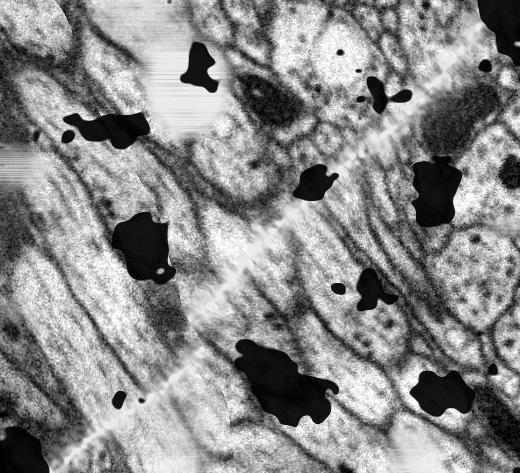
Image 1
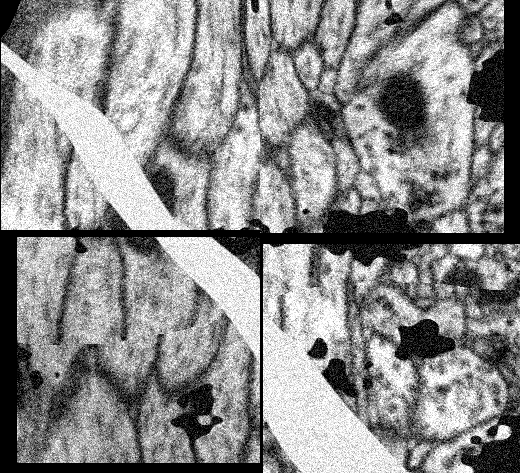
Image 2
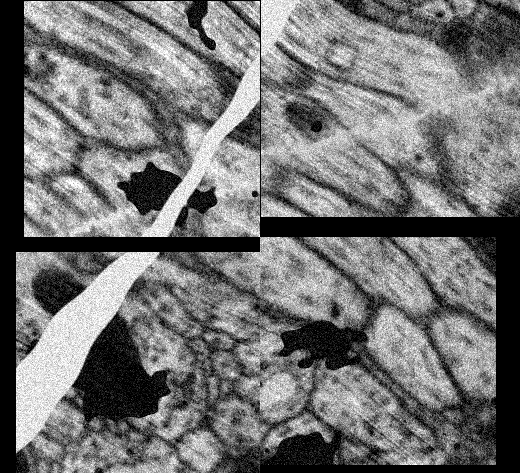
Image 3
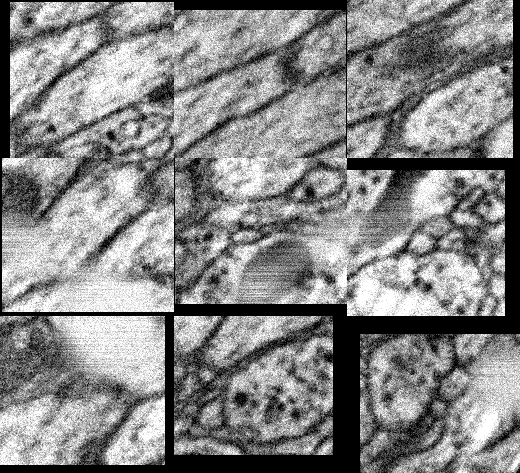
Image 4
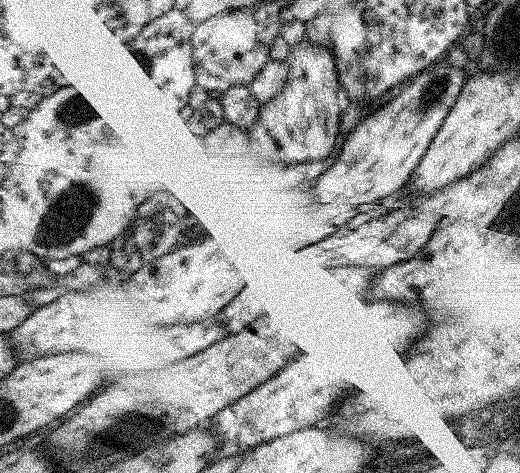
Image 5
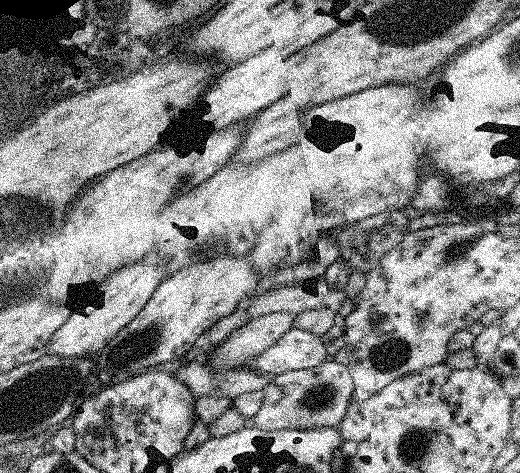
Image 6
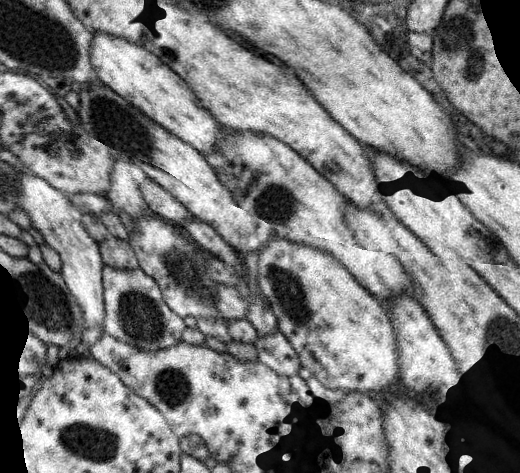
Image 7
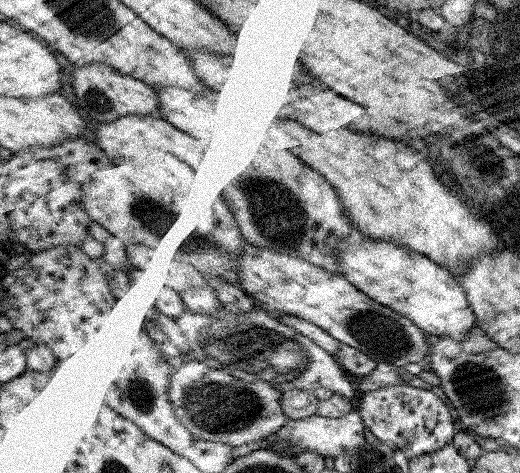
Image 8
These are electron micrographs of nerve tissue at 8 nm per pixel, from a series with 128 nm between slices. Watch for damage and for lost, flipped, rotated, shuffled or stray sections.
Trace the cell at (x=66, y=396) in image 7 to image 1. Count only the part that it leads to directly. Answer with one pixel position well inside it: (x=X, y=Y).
(x=443, y=41)

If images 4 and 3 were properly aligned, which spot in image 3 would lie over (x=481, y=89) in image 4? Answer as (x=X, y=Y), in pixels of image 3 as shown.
(x=54, y=67)

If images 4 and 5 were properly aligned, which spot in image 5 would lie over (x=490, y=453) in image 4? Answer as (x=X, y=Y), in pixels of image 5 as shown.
(x=217, y=4)

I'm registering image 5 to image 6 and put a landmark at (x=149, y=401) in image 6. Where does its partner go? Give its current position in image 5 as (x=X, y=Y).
(x=386, y=48)

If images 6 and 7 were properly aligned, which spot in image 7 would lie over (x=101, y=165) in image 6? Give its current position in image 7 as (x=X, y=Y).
(x=298, y=72)

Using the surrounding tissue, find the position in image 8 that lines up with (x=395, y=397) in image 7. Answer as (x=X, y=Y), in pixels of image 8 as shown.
(x=101, y=139)

